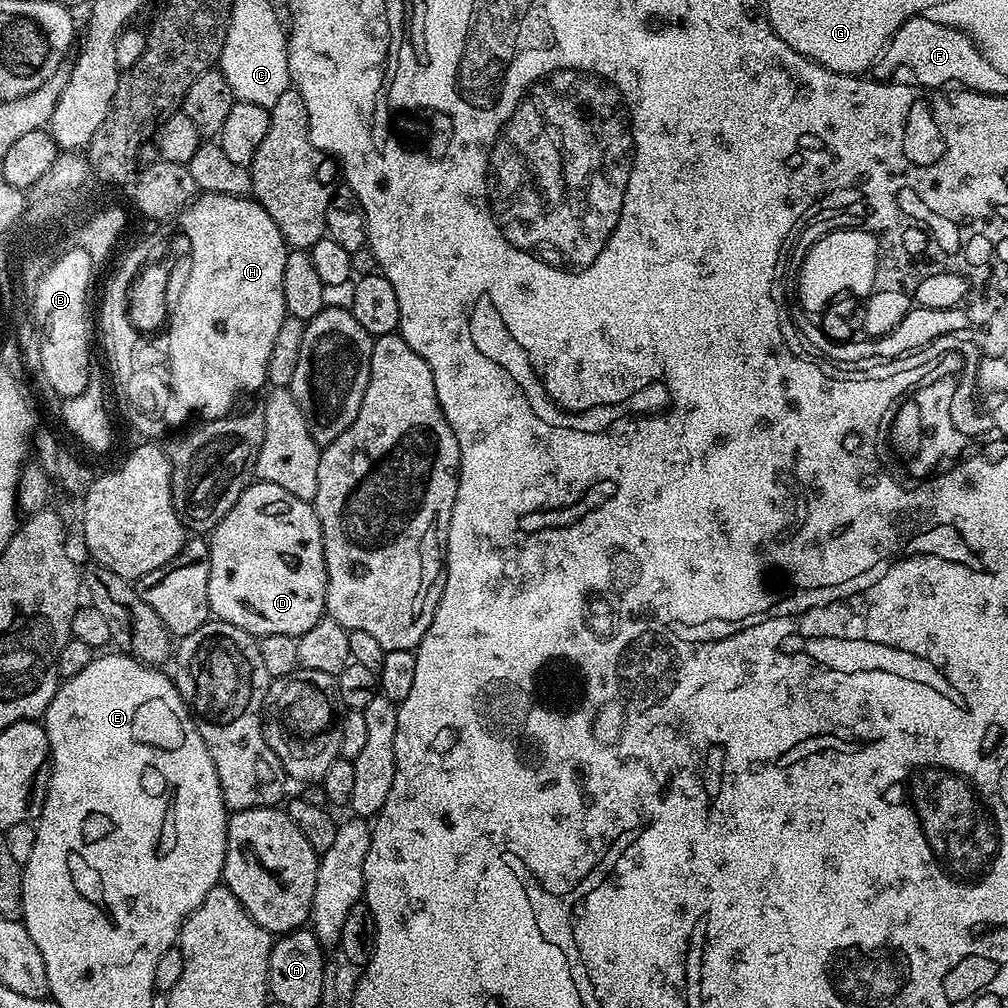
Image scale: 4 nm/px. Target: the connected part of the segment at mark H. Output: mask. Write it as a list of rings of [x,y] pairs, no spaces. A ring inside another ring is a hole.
[[[205,192],[184,209],[186,222],[190,224],[193,235],[193,246],[196,248],[196,264],[192,264],[192,280],[188,280],[188,289],[184,290],[184,300],[180,300],[180,308],[176,308],[176,324],[172,324],[172,372],[176,372],[176,392],[180,392],[180,400],[188,404],[201,417],[208,420],[219,420],[233,411],[232,403],[239,392],[252,392],[255,388],[265,387],[266,366],[270,362],[270,350],[274,347],[274,338],[278,335],[278,326],[282,326],[286,315],[283,302],[283,271],[290,251],[282,238],[282,230],[274,226],[274,218],[266,214],[266,210],[255,198],[248,196],[231,196],[230,194],[214,194]]]

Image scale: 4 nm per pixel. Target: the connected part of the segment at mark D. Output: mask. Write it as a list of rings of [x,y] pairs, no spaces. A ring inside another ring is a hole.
[[[263,482],[249,484],[238,502],[234,502],[232,509],[212,529],[208,553],[208,610],[215,619],[230,622],[230,626],[238,626],[257,638],[270,634],[290,634],[299,638],[325,615],[328,575],[320,519],[309,501],[286,494],[282,486]]]

